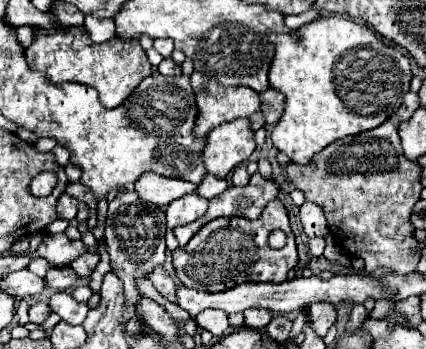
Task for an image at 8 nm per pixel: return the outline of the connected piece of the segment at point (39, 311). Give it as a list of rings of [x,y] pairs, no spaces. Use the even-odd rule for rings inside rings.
[[[36,302],[36,304],[30,306],[30,322],[40,324],[40,322],[44,322],[48,316],[50,316],[50,308],[48,308],[46,302]]]

